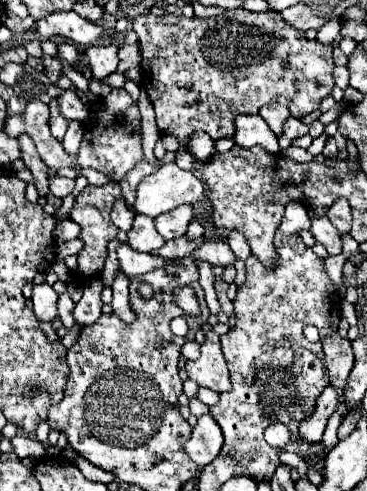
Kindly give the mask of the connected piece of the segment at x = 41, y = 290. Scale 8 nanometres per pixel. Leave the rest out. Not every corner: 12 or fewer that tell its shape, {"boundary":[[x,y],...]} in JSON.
{"boundary":[[36,284],[34,314],[42,322],[58,318],[58,294],[50,284]]}

